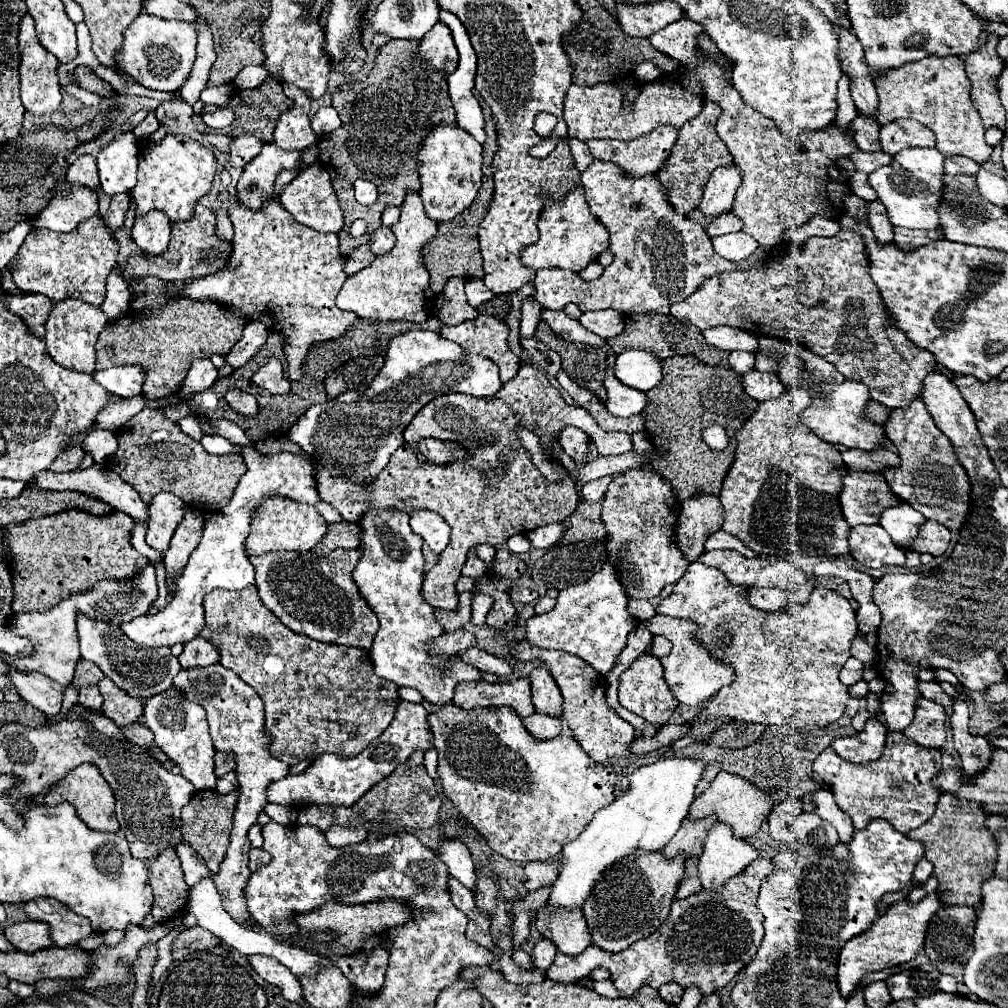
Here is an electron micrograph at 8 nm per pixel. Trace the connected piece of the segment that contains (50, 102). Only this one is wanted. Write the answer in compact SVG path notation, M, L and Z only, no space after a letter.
M25 16L25 20L21 20L19 48L21 48L21 68L19 68L19 72L21 72L21 100L27 108L27 112L37 118L55 112L55 108L59 108L59 104L61 104L59 78L57 78L59 60L41 46L37 30L35 30L35 20L31 16Z

